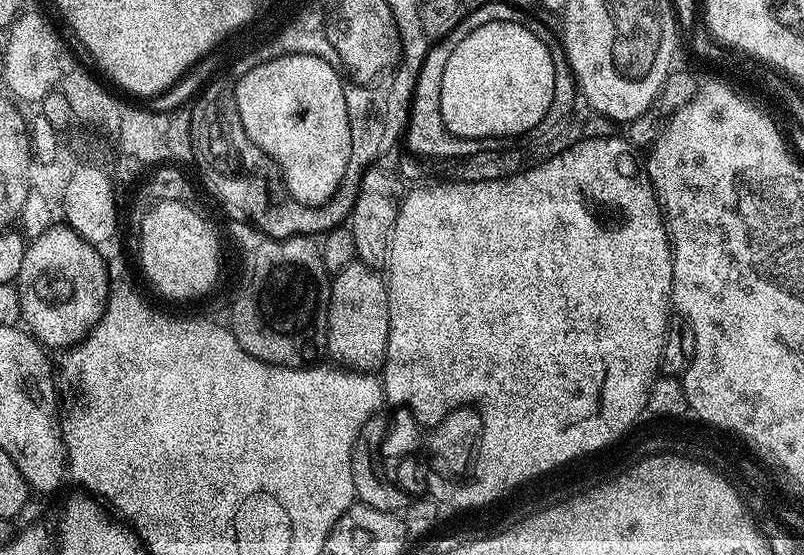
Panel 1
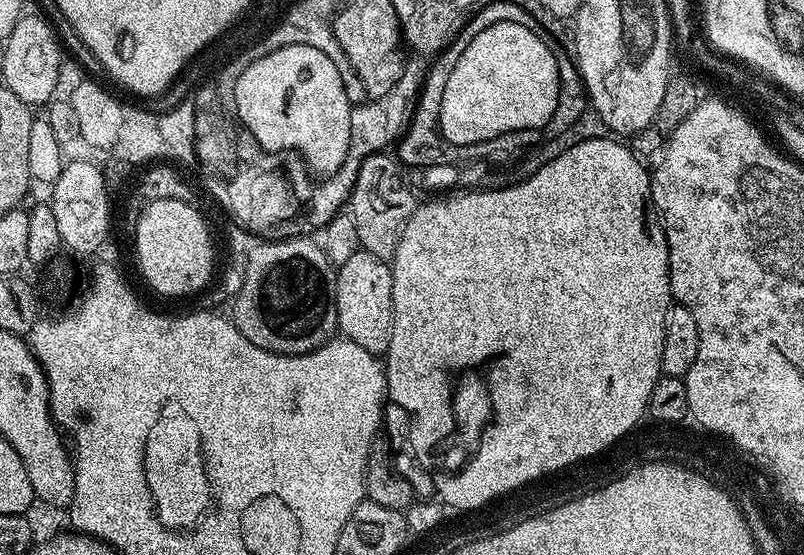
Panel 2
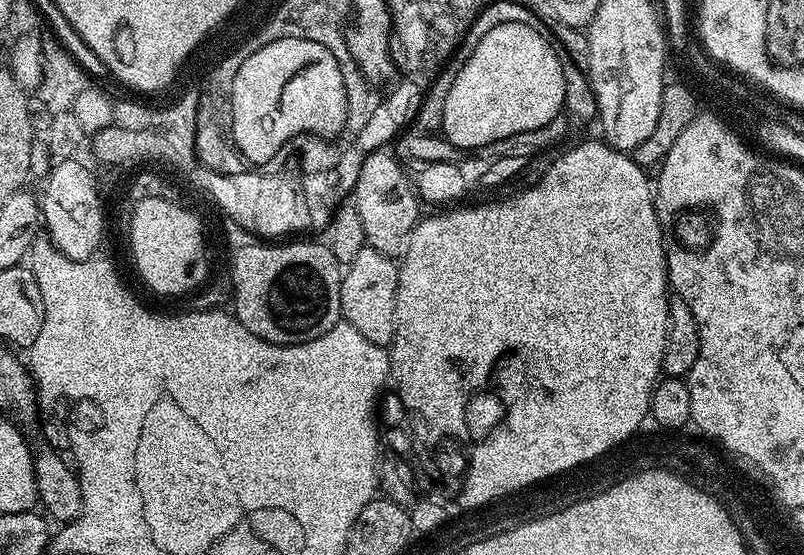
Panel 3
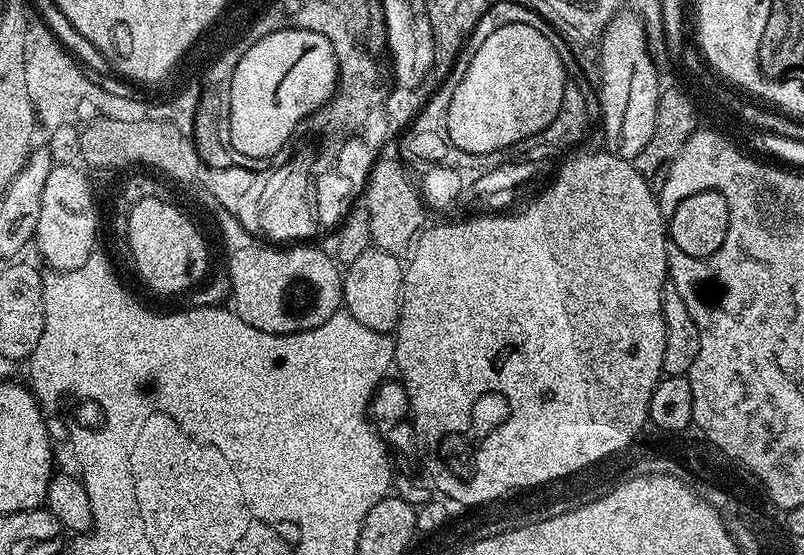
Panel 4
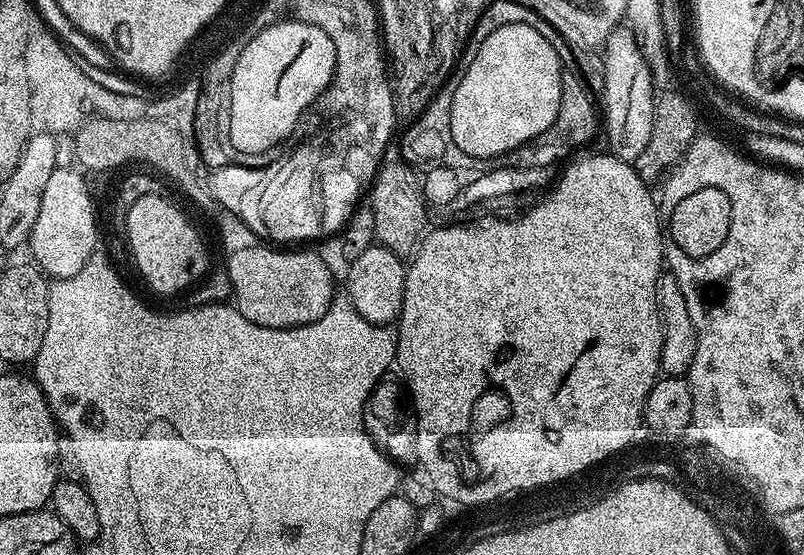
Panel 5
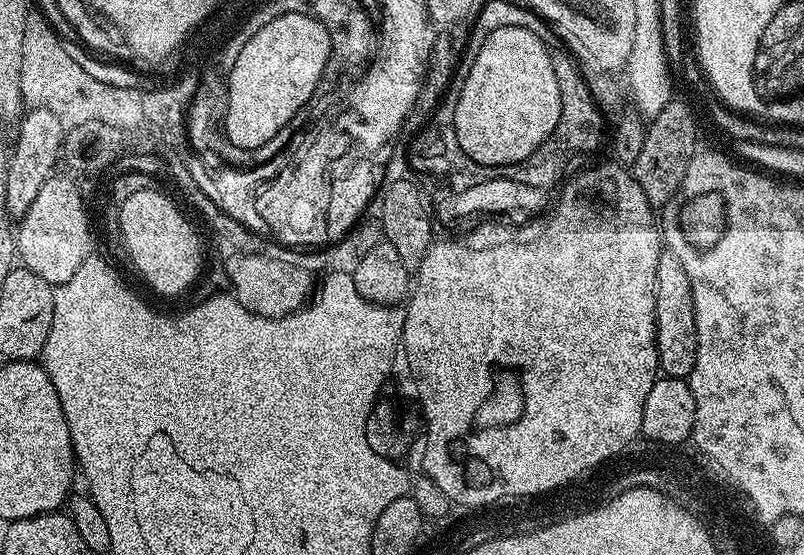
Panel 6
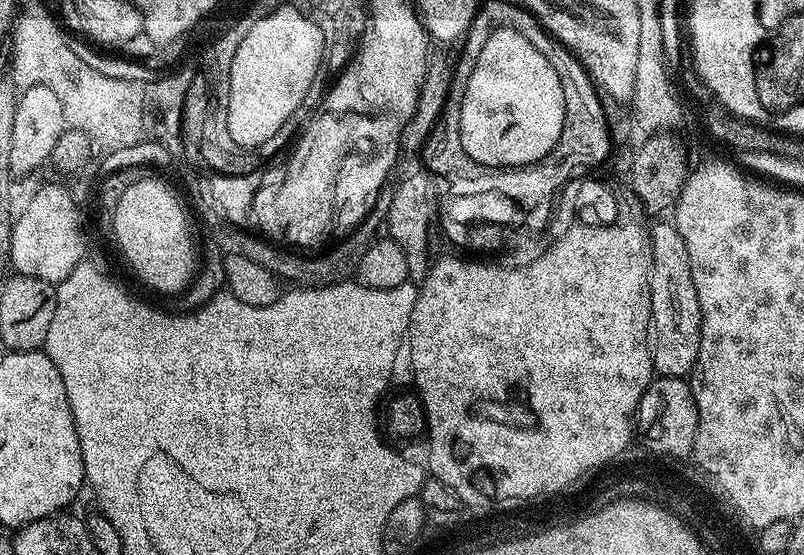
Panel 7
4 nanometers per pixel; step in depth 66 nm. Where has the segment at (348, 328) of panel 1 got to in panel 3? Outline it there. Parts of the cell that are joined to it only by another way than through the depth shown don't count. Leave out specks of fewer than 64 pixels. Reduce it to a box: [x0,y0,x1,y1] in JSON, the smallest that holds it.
[340,247,400,345]

